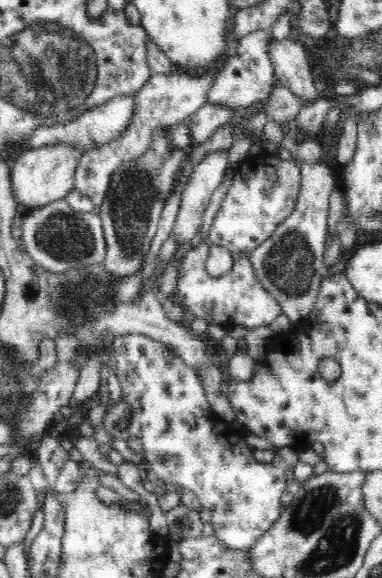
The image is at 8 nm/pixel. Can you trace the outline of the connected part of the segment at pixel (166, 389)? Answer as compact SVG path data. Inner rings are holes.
M134 333L109 340L108 350L123 392L115 407L105 413L108 434L124 440L138 438L152 472L166 483L191 490L203 509L212 513L218 541L230 549L249 550L280 518L282 494L289 481L286 471L255 460L244 436L235 442L218 436L217 415L207 401L199 374L177 359L166 343ZM126 410L132 410L131 421L128 428L120 430Z

